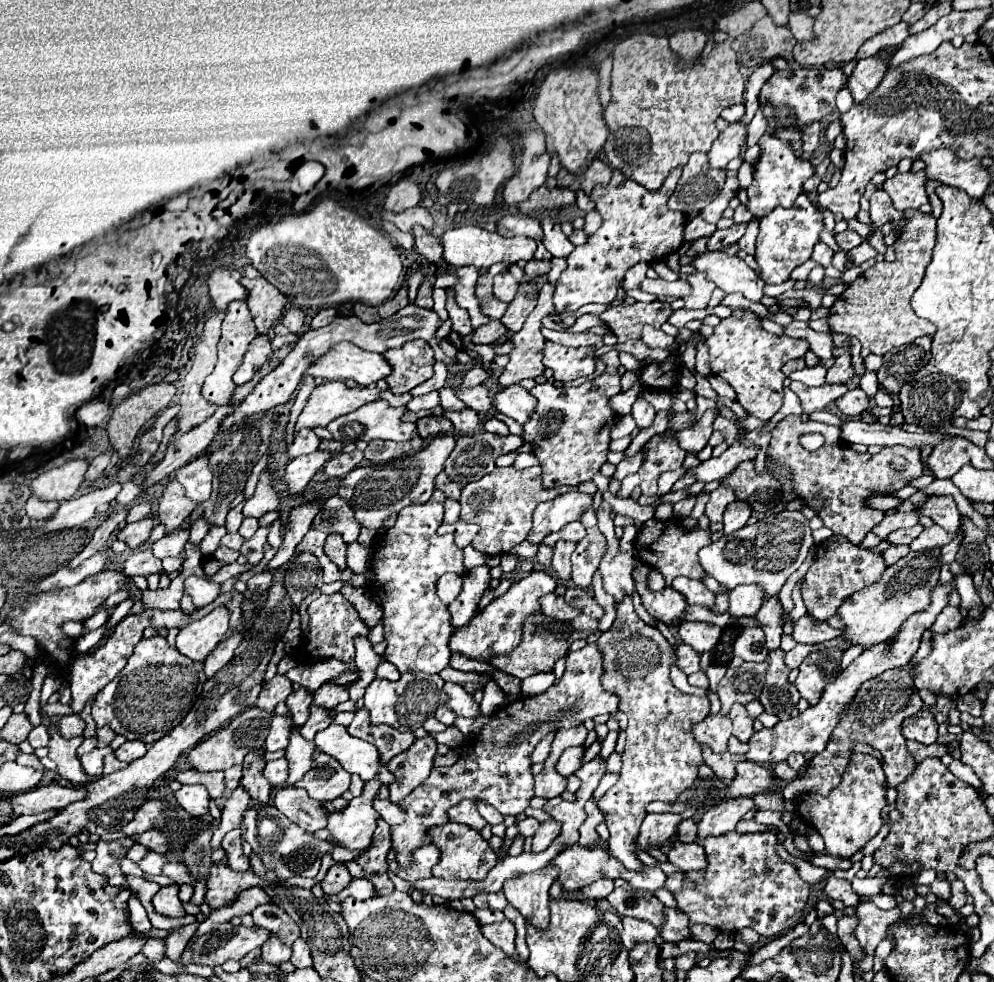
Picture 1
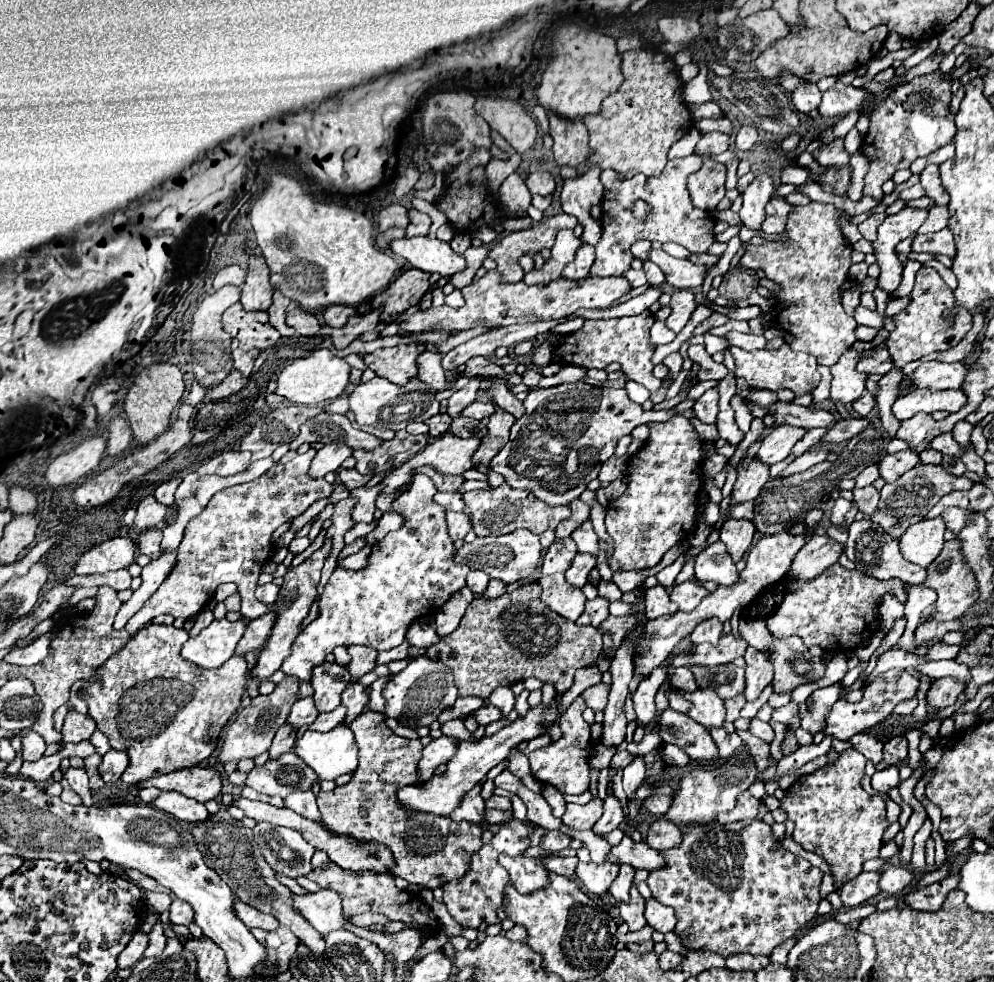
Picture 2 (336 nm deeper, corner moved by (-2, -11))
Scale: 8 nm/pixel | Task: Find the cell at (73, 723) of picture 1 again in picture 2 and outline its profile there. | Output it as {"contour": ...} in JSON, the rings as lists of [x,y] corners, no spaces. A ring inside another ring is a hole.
{"contour":[[[74,708],[68,712],[66,720],[64,720],[64,728],[62,728],[62,740],[64,742],[82,742],[88,740],[92,736],[92,732],[96,730],[94,720],[88,714],[80,714]]]}

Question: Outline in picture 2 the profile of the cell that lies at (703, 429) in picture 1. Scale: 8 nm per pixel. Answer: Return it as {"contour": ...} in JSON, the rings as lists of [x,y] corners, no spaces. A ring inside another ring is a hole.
{"contour":[[[706,390],[694,404],[694,412],[704,424],[714,424],[718,416],[718,390]]]}

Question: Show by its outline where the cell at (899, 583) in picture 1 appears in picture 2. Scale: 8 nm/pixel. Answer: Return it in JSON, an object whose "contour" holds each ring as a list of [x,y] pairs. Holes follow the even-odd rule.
{"contour":[[[954,538],[944,544],[944,550],[940,552],[940,556],[928,566],[928,580],[924,582],[924,586],[930,586],[938,592],[938,600],[934,604],[936,614],[932,616],[932,620],[936,622],[960,618],[974,604],[974,600],[978,600],[978,582],[974,580],[974,572],[966,568],[966,558],[962,556],[960,540]]]}

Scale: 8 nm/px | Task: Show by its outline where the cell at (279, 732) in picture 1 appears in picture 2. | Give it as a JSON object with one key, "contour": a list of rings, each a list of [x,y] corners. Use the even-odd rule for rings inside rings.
{"contour":[[[308,696],[308,698],[300,698],[294,706],[292,706],[292,712],[288,716],[288,724],[292,728],[300,728],[300,726],[308,726],[312,724],[314,720],[318,718],[318,710],[314,706],[314,698]]]}

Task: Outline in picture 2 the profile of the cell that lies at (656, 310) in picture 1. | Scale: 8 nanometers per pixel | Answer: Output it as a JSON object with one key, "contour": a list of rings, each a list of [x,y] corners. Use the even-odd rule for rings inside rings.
{"contour":[[[650,310],[638,314],[638,316],[624,316],[610,320],[586,320],[584,326],[568,336],[560,336],[556,342],[544,340],[540,346],[532,352],[532,366],[544,368],[548,364],[574,364],[584,368],[598,368],[604,370],[612,362],[620,362],[624,374],[630,380],[636,380],[638,384],[644,384],[650,392],[656,392],[660,388],[660,380],[652,376],[652,354],[650,348],[650,326],[654,324],[654,316]]]}

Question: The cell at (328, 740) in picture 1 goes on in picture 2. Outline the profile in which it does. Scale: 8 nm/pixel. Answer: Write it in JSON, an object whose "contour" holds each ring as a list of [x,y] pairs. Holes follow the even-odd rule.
{"contour":[[[344,724],[326,734],[306,730],[292,750],[320,780],[336,780],[336,776],[350,774],[358,768],[358,746],[352,730]]]}

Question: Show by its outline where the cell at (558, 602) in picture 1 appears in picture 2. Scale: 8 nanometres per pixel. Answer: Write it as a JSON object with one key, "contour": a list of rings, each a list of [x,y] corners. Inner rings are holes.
{"contour":[[[562,572],[552,576],[542,576],[538,584],[542,586],[540,598],[550,610],[558,612],[560,616],[568,620],[576,620],[582,614],[586,596],[582,594],[580,588],[574,588],[572,584],[568,584]]]}

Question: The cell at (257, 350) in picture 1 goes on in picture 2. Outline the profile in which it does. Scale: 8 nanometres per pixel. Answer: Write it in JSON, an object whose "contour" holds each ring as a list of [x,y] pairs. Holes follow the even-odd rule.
{"contour":[[[232,342],[232,360],[234,360],[234,368],[238,368],[242,372],[242,376],[250,376],[252,368],[254,368],[254,360],[258,358],[258,350],[240,350],[238,342]]]}

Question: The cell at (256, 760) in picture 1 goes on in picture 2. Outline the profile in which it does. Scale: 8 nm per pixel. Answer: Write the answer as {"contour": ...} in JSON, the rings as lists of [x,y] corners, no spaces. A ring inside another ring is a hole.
{"contour":[[[288,724],[280,726],[270,746],[270,758],[278,758],[280,754],[288,752],[294,746],[294,742],[296,742],[296,730],[288,728]]]}

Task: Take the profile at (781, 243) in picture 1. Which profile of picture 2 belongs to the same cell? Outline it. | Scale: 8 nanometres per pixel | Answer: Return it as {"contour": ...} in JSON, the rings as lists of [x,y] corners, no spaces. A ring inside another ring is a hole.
{"contour":[[[784,198],[770,200],[770,204],[766,204],[766,220],[762,222],[762,230],[766,234],[782,234],[786,228],[786,218],[790,210],[792,210],[792,204],[788,204]]]}

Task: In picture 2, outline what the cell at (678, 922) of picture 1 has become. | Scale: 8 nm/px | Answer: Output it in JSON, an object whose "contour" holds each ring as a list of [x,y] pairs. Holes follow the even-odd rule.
{"contour":[[[650,898],[646,900],[646,920],[648,924],[658,930],[658,932],[672,932],[674,930],[674,924],[676,924],[676,916],[674,916],[674,910],[660,904],[658,900]]]}

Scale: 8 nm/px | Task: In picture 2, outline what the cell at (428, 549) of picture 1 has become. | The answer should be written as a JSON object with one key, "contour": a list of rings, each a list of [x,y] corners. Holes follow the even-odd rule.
{"contour":[[[414,474],[412,486],[408,492],[398,496],[392,502],[392,508],[400,514],[406,516],[406,524],[390,532],[384,540],[376,542],[372,546],[372,552],[368,556],[368,564],[362,570],[346,570],[346,568],[336,568],[324,586],[324,592],[318,598],[318,616],[312,620],[296,638],[292,644],[290,656],[282,664],[284,674],[294,674],[300,680],[310,680],[312,670],[318,664],[326,662],[326,656],[332,654],[336,646],[352,646],[352,644],[364,644],[370,648],[378,650],[390,650],[402,644],[404,634],[408,626],[422,618],[434,614],[454,592],[466,586],[466,574],[470,568],[466,564],[454,564],[454,542],[448,536],[446,530],[446,516],[444,508],[434,502],[436,486],[426,474]]]}

